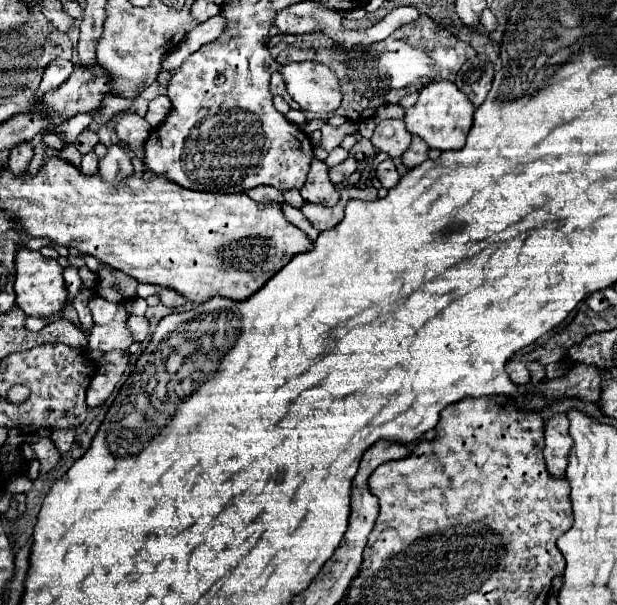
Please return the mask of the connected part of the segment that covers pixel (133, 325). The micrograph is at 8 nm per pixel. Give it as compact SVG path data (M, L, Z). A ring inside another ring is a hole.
M131 316L127 322L127 328L131 330L137 342L143 342L149 336L149 320L145 316Z

